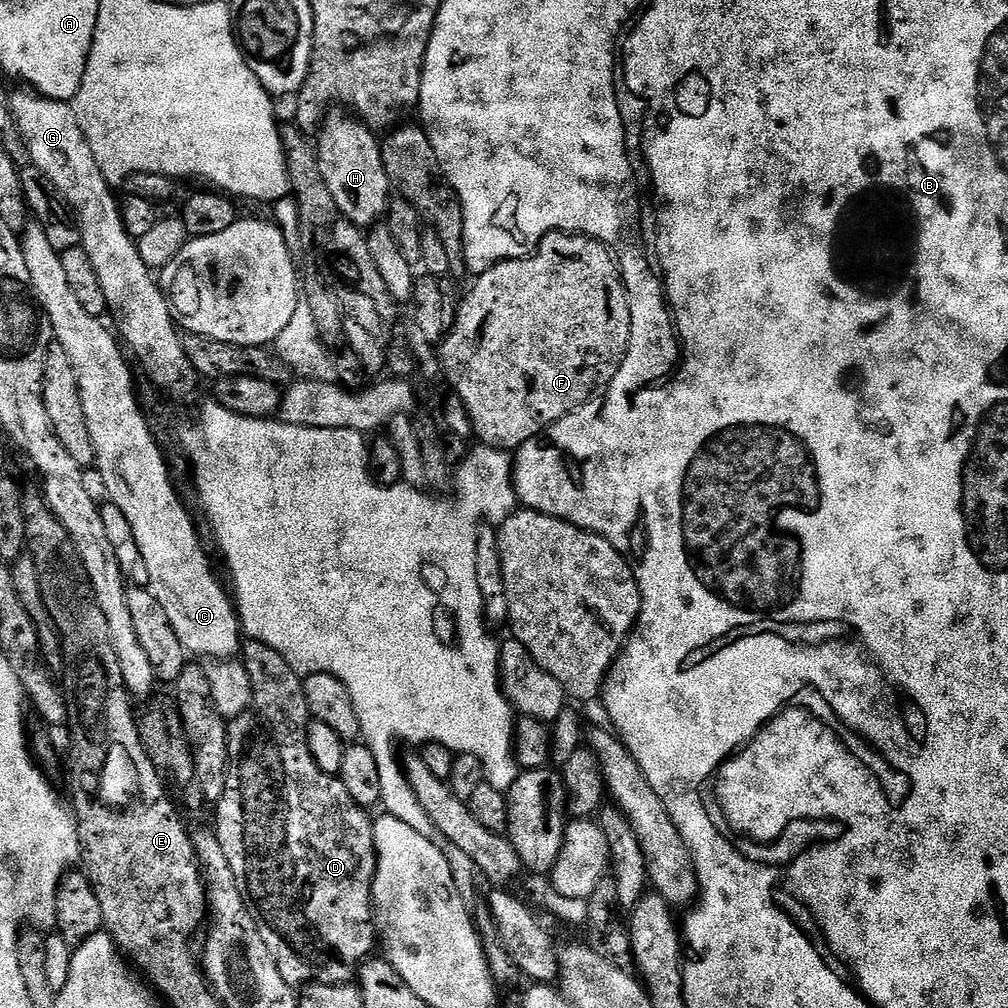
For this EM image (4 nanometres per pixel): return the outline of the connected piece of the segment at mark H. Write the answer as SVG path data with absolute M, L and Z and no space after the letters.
M332 110L320 125L319 136L316 144L318 170L322 170L322 178L334 197L337 213L359 228L371 228L387 213L388 202L394 192L392 183L388 181L386 166L382 166L381 141L377 133L351 111Z

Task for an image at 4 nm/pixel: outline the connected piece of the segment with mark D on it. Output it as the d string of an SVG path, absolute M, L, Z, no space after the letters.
M248 640L243 645L242 663L250 674L252 707L242 713L237 720L228 724L228 777L226 778L226 790L222 794L219 804L214 808L216 837L222 846L222 854L226 854L247 899L254 905L255 911L259 913L262 920L262 915L264 915L265 921L263 920L263 923L265 925L268 923L276 931L262 931L262 940L266 942L266 948L270 950L270 954L278 966L278 974L282 974L282 978L286 978L286 982L293 986L351 984L357 979L357 966L363 964L373 955L372 947L377 947L378 944L378 933L372 907L372 883L376 877L373 817L362 806L358 806L358 802L354 802L354 798L350 798L346 786L342 786L339 775L324 773L311 756L308 745L310 713L304 693L304 681L300 673L292 669L290 662L286 662L286 658L282 658L282 654L278 654L278 650L270 650L270 646L257 640Z

